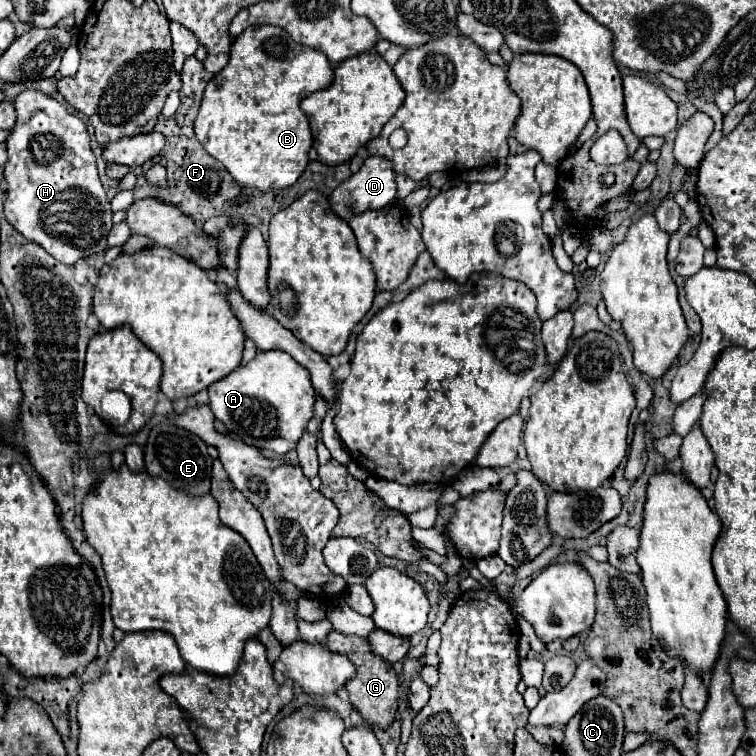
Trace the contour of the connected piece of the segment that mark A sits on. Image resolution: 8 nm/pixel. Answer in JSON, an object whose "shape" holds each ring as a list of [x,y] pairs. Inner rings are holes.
{"shape":[[[269,350],[257,352],[253,360],[237,366],[229,376],[213,382],[209,388],[209,408],[229,432],[245,436],[245,444],[287,454],[297,446],[307,422],[313,418],[315,390],[309,372],[289,354]]]}

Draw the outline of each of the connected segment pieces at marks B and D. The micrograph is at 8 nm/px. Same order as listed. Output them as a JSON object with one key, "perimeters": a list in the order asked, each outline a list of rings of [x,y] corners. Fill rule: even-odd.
{"perimeters":[[[[279,26],[247,28],[233,40],[227,66],[209,80],[203,92],[201,108],[195,118],[195,136],[199,138],[203,148],[215,160],[219,160],[241,186],[257,188],[263,192],[287,188],[295,184],[303,174],[309,162],[309,150],[313,146],[309,120],[299,104],[305,96],[327,88],[331,80],[333,68],[323,52],[297,44]]],[[[369,156],[357,174],[347,178],[345,182],[341,182],[333,190],[333,194],[329,196],[329,204],[331,204],[331,210],[339,218],[343,218],[345,222],[351,222],[355,216],[359,216],[359,214],[363,214],[367,210],[381,210],[387,204],[391,204],[395,200],[395,192],[397,192],[397,188],[395,188],[395,172],[393,172],[389,160]]]]}

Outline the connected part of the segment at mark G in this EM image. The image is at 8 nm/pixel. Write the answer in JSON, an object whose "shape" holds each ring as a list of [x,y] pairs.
{"shape":[[[331,632],[327,636],[327,648],[329,648],[329,652],[339,652],[339,654],[347,656],[357,668],[357,676],[353,680],[349,680],[349,684],[347,684],[349,702],[353,704],[353,708],[371,726],[387,730],[393,724],[397,708],[399,708],[397,672],[393,670],[393,666],[389,662],[381,660],[381,656],[375,656],[371,652],[367,640],[359,638],[359,636],[345,636],[345,634],[339,634],[339,632]]]}

